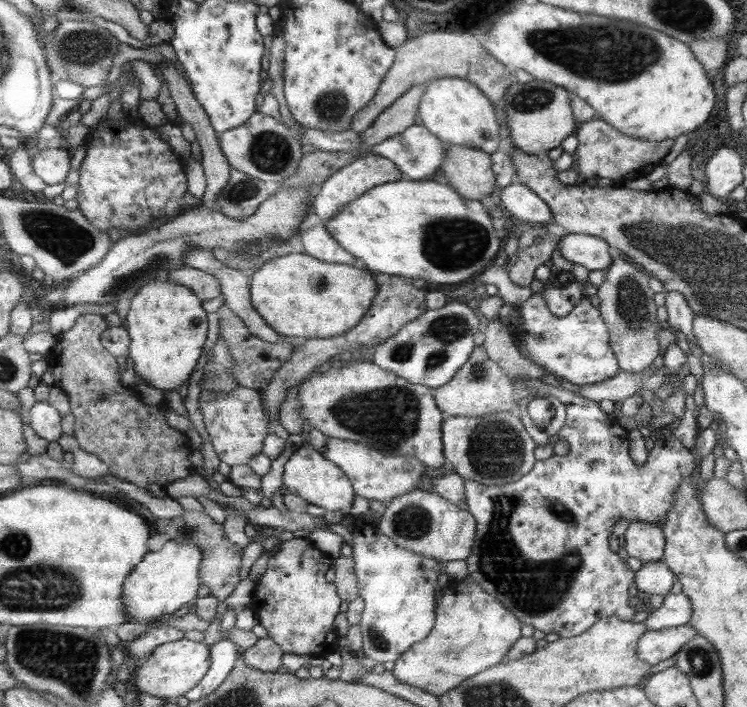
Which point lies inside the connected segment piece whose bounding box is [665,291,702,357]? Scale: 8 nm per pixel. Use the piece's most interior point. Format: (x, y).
(680, 317)

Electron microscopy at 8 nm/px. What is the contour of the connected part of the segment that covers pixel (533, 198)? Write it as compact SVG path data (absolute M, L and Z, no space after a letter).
M515 183L502 189L500 205L509 217L520 223L549 223L553 217L548 205L524 184Z

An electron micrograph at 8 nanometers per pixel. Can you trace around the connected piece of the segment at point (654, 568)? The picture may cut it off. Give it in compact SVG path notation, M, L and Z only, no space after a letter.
M661 560L643 564L635 572L634 582L641 598L642 595L647 598L652 594L666 596L675 579L676 575Z

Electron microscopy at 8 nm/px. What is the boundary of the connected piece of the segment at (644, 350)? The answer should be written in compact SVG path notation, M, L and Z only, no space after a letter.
M614 258L597 289L598 311L609 330L609 345L619 368L628 373L646 370L658 358L658 330L664 325L656 317L655 293L648 287L650 275L627 258Z

